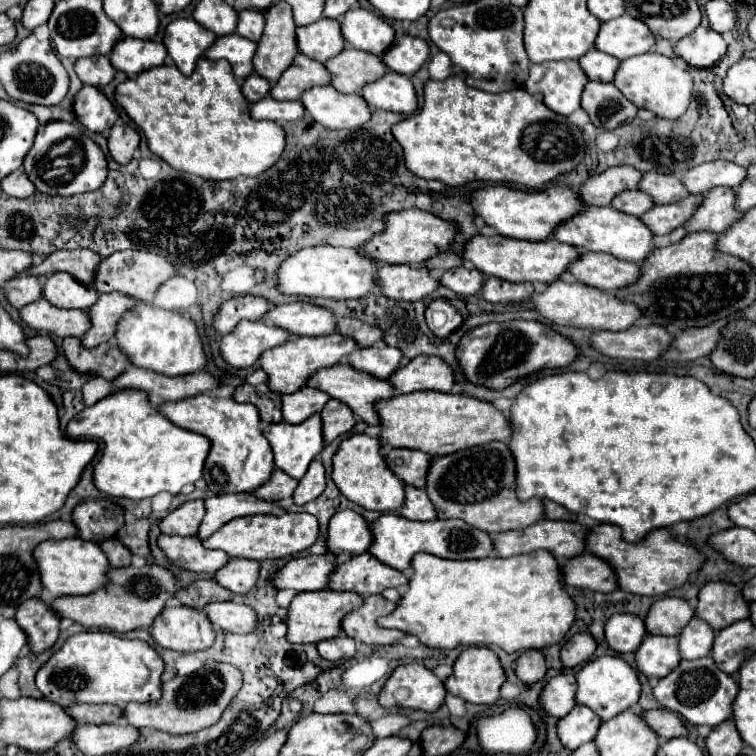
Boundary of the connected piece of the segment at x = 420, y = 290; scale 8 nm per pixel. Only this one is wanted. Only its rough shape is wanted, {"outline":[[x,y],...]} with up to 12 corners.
{"outline":[[382,264],[378,286],[388,298],[416,302],[440,282],[426,266]]}

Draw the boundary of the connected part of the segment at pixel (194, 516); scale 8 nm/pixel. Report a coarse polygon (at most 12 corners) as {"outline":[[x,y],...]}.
{"outline":[[202,500],[184,502],[162,518],[164,534],[192,536],[204,518]]}

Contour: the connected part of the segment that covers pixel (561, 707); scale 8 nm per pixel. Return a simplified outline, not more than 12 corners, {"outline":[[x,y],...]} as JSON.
{"outline":[[574,674],[546,682],[538,702],[562,718],[576,706]]}

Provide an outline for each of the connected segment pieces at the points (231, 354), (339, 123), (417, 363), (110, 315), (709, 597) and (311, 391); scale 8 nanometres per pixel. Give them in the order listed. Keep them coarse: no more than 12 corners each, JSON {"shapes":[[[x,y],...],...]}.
{"shapes":[[[242,320],[222,336],[230,366],[246,368],[294,336],[262,320]],[[332,86],[302,94],[324,128],[358,128],[372,110],[358,94]],[[416,356],[390,384],[400,394],[450,392],[454,370],[438,356]],[[102,292],[88,308],[90,330],[82,344],[92,348],[116,336],[116,320],[140,300]],[[708,582],[698,592],[696,616],[722,630],[748,618],[740,590]],[[316,388],[282,394],[284,420],[304,422],[330,396]]]}

